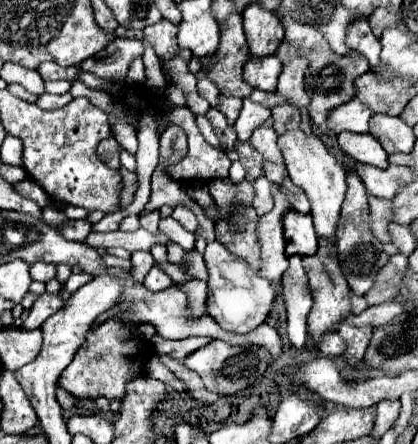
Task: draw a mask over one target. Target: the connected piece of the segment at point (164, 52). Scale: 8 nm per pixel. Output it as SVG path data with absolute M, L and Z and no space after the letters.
M161 19L159 23L145 27L143 39L149 41L149 45L155 49L159 59L173 59L179 53L177 25L173 25L171 21Z

